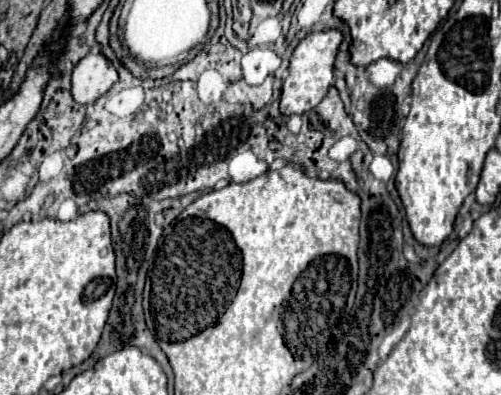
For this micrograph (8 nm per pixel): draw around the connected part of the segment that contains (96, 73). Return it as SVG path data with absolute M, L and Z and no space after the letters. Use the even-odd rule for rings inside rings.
M88 53L72 73L72 97L78 103L94 103L118 81L118 71L102 53Z

